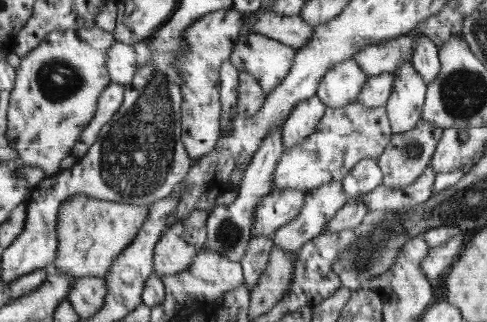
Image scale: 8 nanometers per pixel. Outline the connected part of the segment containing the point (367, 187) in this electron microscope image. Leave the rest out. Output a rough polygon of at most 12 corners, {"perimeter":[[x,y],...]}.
{"perimeter":[[377,158],[363,159],[342,181],[351,199],[384,184]]}

